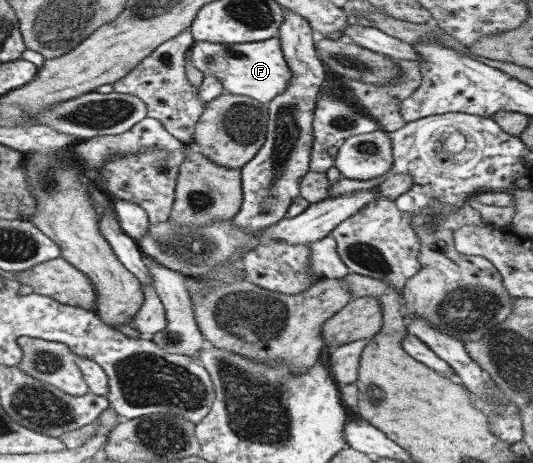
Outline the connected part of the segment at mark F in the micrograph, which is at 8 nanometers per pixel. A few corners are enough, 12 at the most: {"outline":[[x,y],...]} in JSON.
{"outline":[[276,38],[194,41],[192,67],[264,105],[293,76]]}

